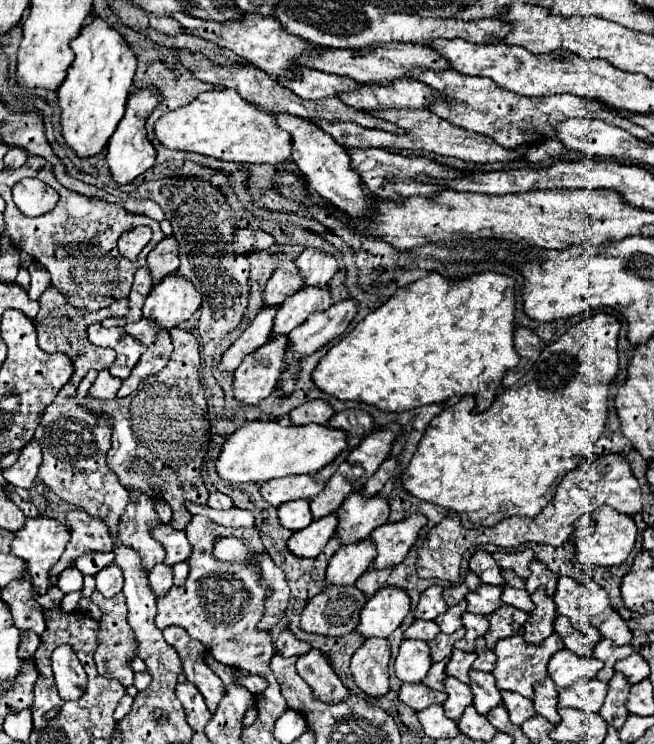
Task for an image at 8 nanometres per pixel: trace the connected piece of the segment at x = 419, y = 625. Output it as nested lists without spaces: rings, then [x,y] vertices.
[[[413,621],[413,625],[405,631],[405,639],[421,639],[431,641],[441,629],[435,621]]]

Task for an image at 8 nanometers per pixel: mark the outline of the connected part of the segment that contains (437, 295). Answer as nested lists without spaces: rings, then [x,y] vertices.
[[[491,271],[471,275],[463,281],[449,281],[439,273],[429,273],[427,277],[399,289],[385,305],[359,321],[355,329],[339,339],[317,363],[311,379],[315,387],[327,395],[341,401],[367,403],[387,413],[411,411],[421,405],[443,403],[461,395],[473,395],[473,413],[481,413],[493,403],[505,371],[519,363],[519,355],[513,349],[513,285],[515,281],[511,277]]]

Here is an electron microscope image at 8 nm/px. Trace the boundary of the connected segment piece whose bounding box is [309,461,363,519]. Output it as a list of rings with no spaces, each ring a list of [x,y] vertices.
[[[347,461],[341,463],[337,467],[337,471],[333,473],[333,477],[329,479],[329,483],[325,485],[325,491],[321,491],[317,497],[313,497],[309,501],[313,519],[321,519],[329,513],[335,513],[339,509],[339,505],[347,499],[347,495],[353,491],[351,483],[355,479],[359,479],[361,475],[363,475],[361,467],[353,467]]]

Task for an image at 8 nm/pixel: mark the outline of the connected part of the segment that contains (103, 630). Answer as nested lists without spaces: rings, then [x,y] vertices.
[[[95,591],[91,595],[93,603],[101,609],[103,617],[101,617],[101,623],[99,623],[99,635],[97,635],[97,641],[99,641],[99,647],[95,651],[95,665],[97,665],[97,671],[101,677],[109,677],[109,679],[117,679],[121,685],[125,687],[131,687],[133,683],[133,671],[129,669],[127,661],[135,655],[135,639],[133,639],[133,631],[129,629],[129,623],[125,621],[127,619],[127,607],[125,607],[125,595],[115,595],[111,599],[105,599],[99,591]]]

